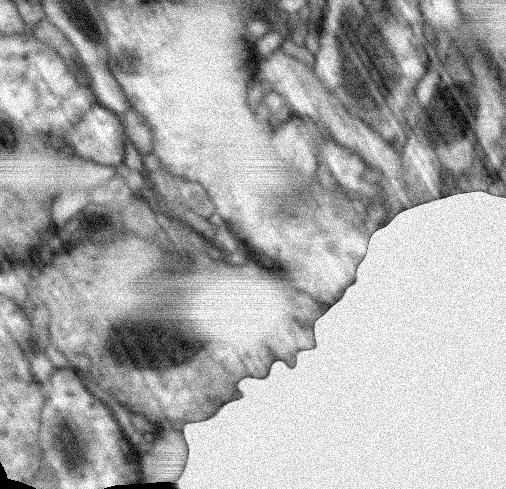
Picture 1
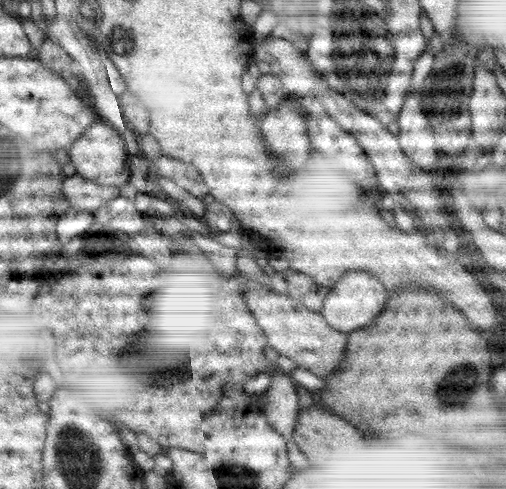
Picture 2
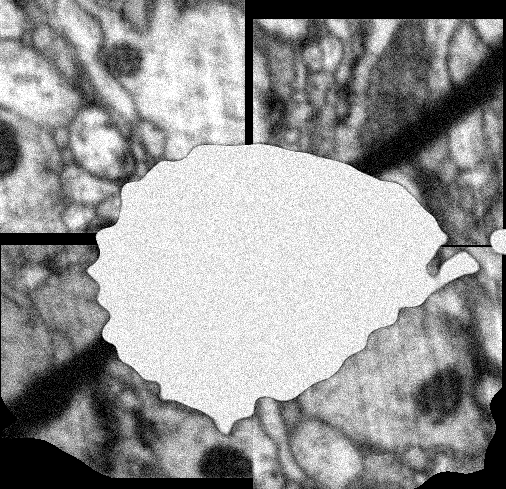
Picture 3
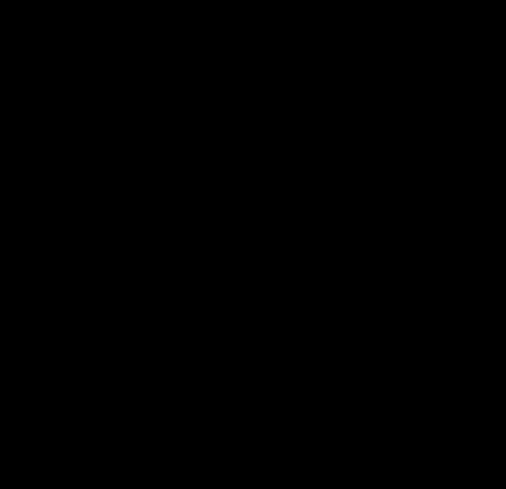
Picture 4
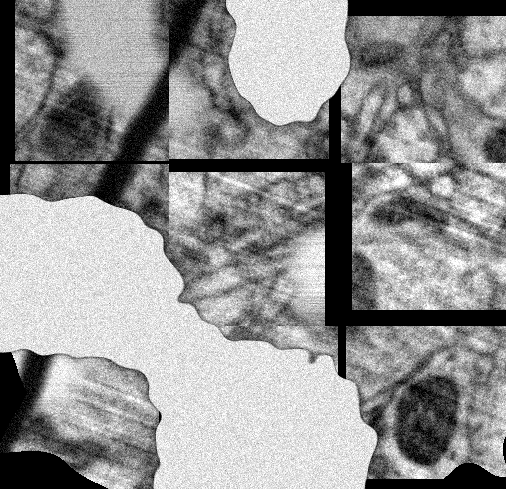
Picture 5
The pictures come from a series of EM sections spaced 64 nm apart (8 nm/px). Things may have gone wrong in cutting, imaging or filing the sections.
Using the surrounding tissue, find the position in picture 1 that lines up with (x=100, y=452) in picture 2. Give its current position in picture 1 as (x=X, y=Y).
(x=95, y=433)

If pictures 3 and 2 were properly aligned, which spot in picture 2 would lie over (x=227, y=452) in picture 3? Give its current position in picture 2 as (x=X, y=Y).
(x=232, y=457)

